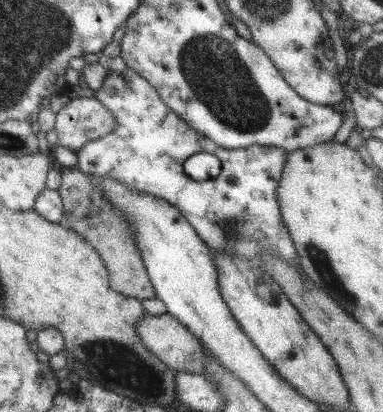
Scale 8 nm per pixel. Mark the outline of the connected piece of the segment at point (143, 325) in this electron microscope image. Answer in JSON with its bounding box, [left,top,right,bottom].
[134,312,204,374]

